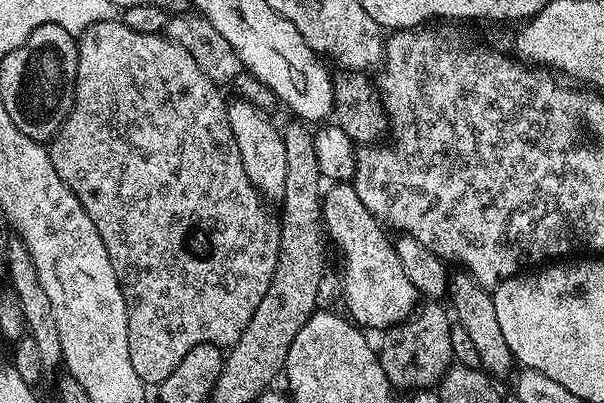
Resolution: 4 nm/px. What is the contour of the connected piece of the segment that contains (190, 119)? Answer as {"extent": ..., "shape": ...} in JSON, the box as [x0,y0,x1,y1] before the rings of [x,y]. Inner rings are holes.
{"extent":[47,18,280,386],"shape":[[[120,18],[96,22],[79,37],[72,108],[47,145],[48,157],[52,159],[54,170],[58,170],[58,178],[76,195],[110,254],[110,262],[114,266],[122,298],[126,302],[130,363],[134,365],[134,374],[138,374],[138,378],[148,386],[159,386],[194,346],[215,344],[217,348],[224,350],[236,344],[258,309],[274,275],[280,226],[277,217],[268,213],[268,208],[264,205],[265,197],[246,178],[242,154],[238,154],[238,142],[234,142],[234,134],[228,125],[228,104],[220,97],[220,92],[221,89],[210,78],[206,78],[202,70],[198,70],[198,62],[194,62],[194,58],[190,58],[190,54],[186,54],[182,46],[178,46],[167,36],[135,32]]]}

